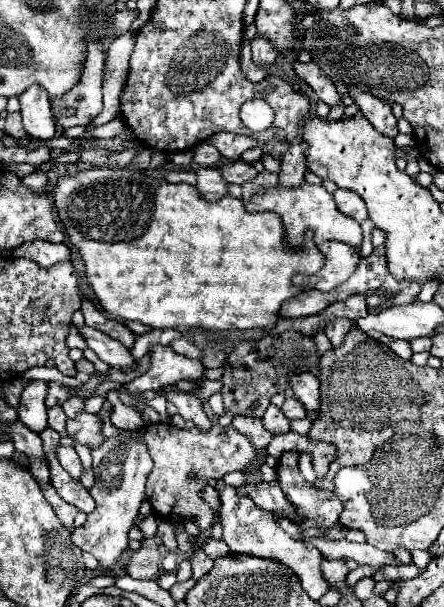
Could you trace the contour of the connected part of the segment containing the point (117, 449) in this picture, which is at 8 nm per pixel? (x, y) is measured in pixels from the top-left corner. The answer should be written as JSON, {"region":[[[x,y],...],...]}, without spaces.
{"region":[[[127,430],[119,436],[107,438],[99,448],[91,450],[95,484],[89,490],[97,508],[87,516],[85,524],[71,532],[71,542],[93,554],[103,570],[111,570],[117,558],[127,550],[127,534],[135,524],[139,506],[145,500],[145,482],[153,468],[147,446],[141,442],[141,430]]]}

